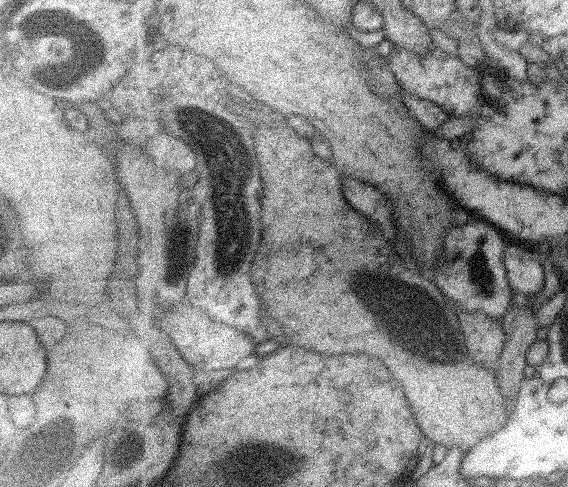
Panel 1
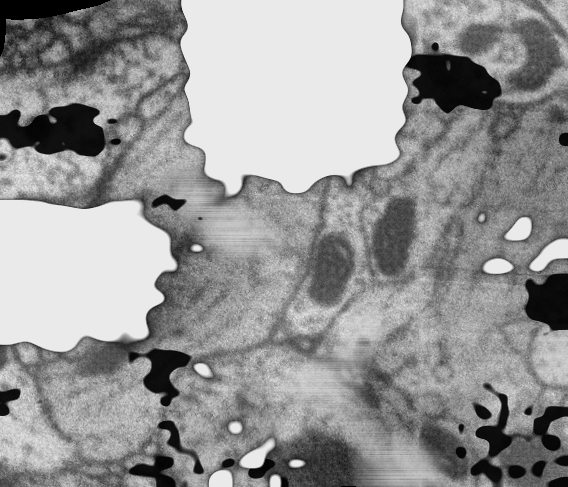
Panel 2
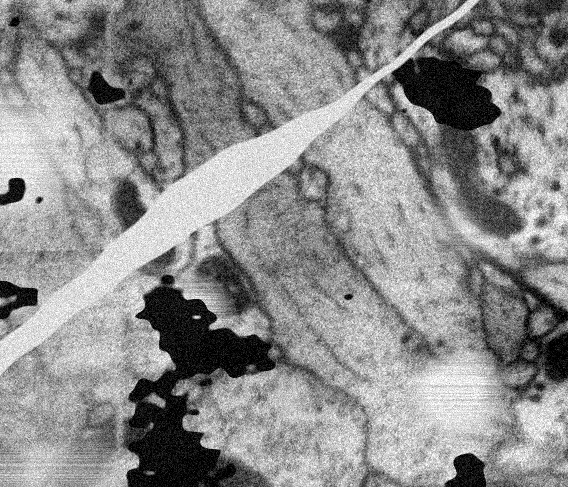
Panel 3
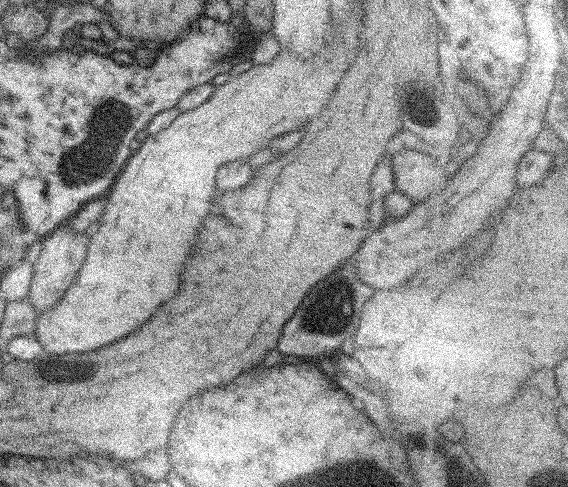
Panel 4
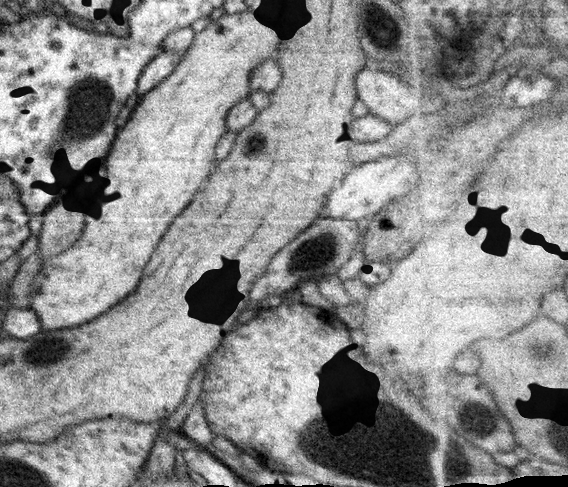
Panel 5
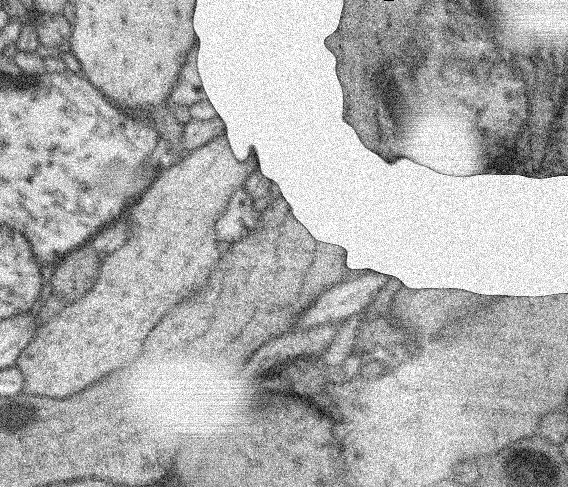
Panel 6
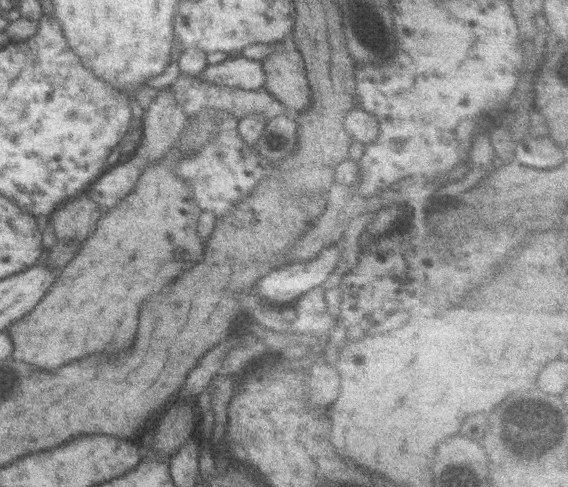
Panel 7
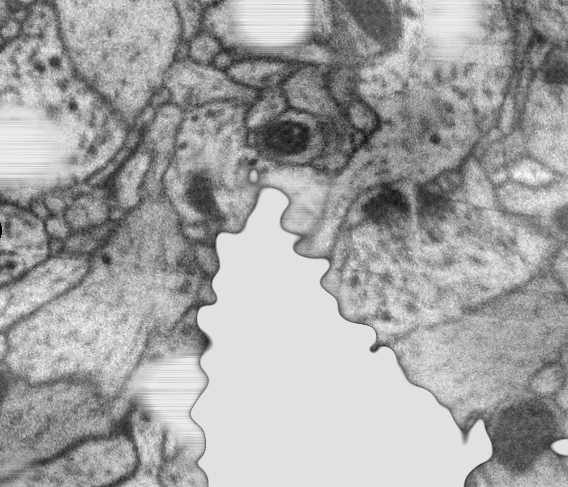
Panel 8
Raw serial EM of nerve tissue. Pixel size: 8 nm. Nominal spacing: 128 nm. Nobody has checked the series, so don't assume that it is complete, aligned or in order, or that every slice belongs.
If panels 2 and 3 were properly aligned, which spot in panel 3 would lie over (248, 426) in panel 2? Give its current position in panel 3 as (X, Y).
(287, 449)

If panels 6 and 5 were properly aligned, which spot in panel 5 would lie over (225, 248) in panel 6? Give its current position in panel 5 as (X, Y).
(218, 168)

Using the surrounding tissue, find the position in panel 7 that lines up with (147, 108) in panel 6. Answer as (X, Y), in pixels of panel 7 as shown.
(131, 69)

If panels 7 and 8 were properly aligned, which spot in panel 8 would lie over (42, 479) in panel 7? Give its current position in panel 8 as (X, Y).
(47, 486)

